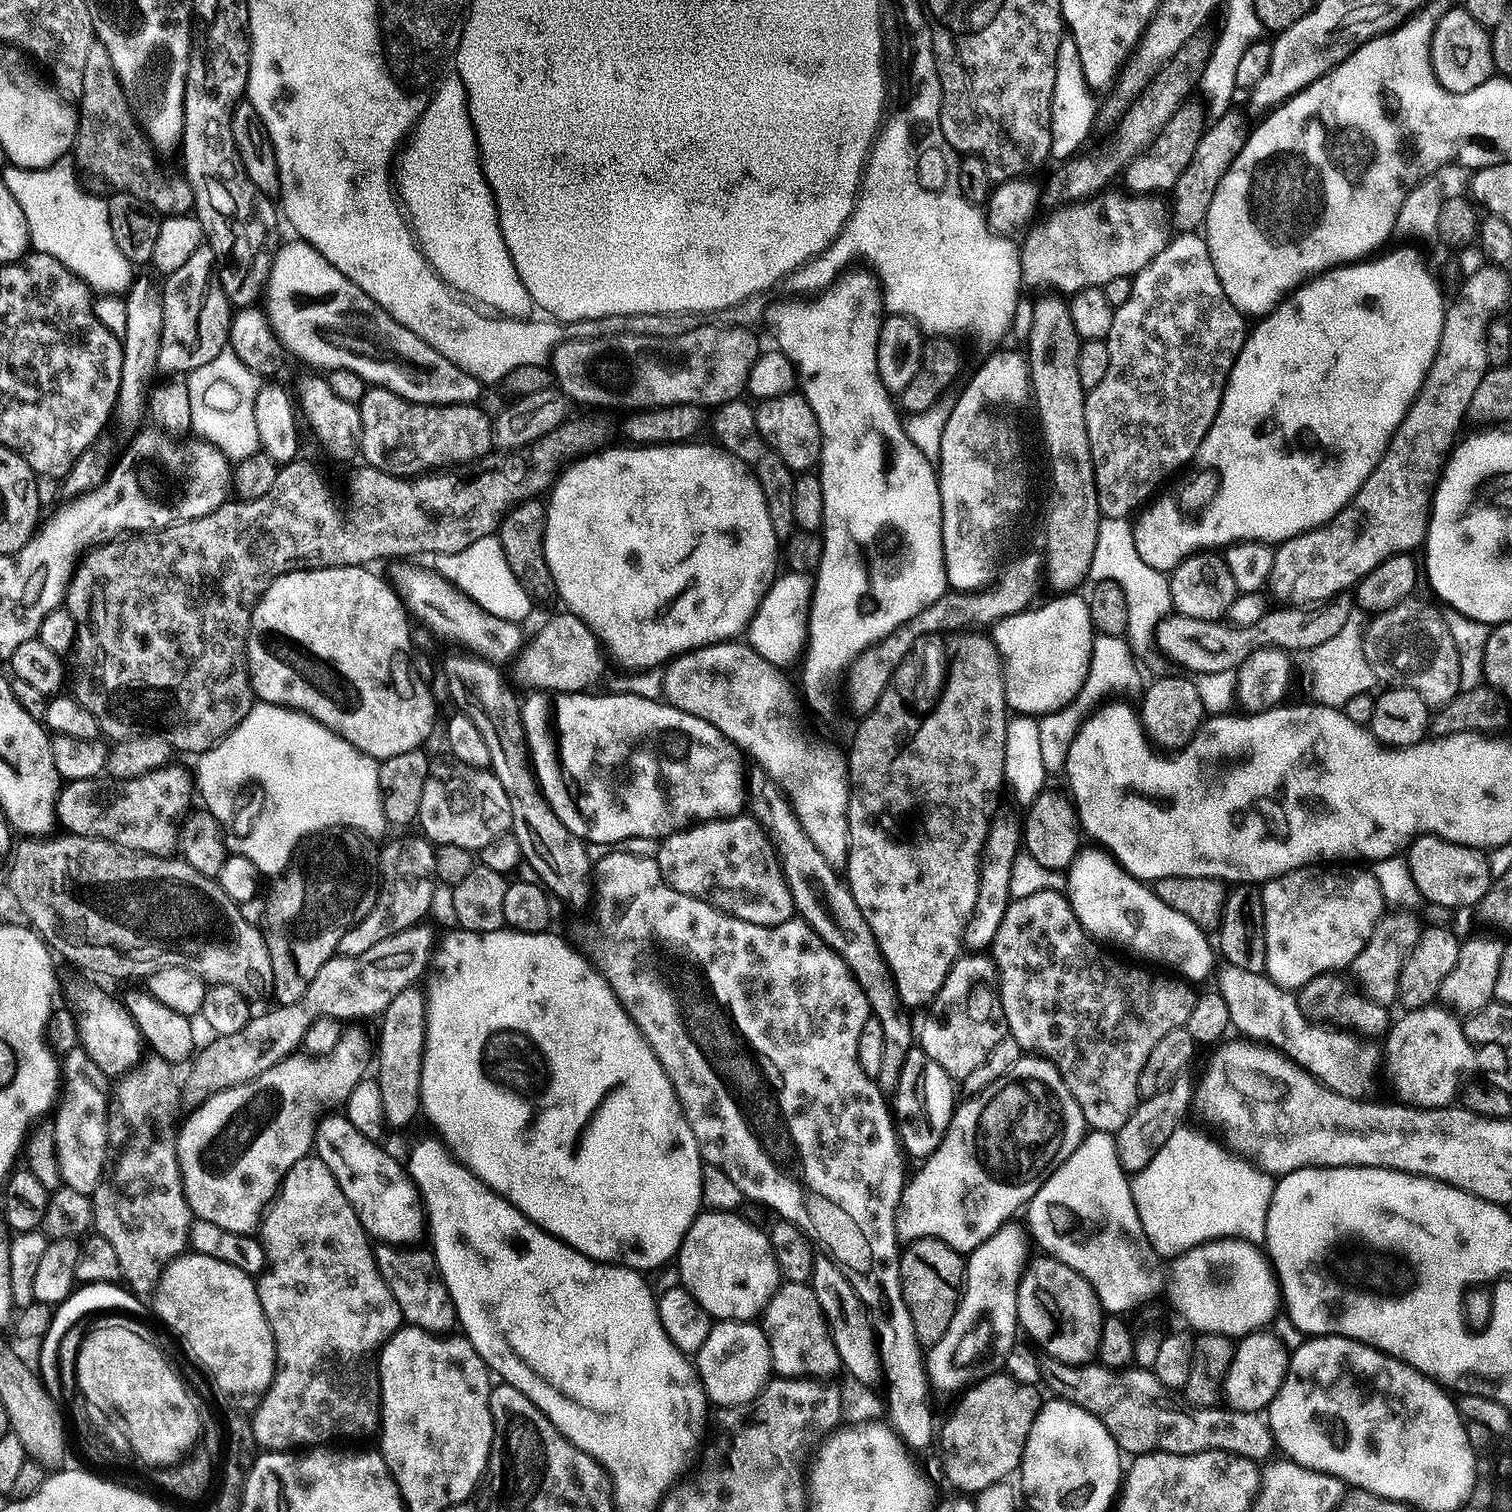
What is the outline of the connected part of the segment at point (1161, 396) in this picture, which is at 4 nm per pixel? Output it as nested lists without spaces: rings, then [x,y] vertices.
[[[1180,232],[1173,235],[1165,249],[1157,257],[1154,257],[1137,276],[1131,277],[1131,282],[1130,298],[1126,302],[1122,302],[1122,306],[1116,309],[1114,326],[1110,326],[1110,334],[1107,339],[1110,350],[1110,366],[1106,369],[1102,382],[1098,382],[1098,386],[1087,389],[1084,397],[1086,434],[1089,438],[1090,454],[1093,455],[1098,506],[1100,507],[1100,515],[1104,518],[1131,517],[1161,487],[1159,484],[1175,468],[1181,467],[1180,469],[1183,469],[1196,455],[1202,438],[1206,438],[1206,434],[1218,414],[1220,403],[1224,397],[1224,388],[1228,385],[1228,376],[1232,373],[1232,364],[1238,358],[1246,339],[1246,327],[1244,328],[1246,317],[1244,313],[1233,306],[1230,298],[1226,298],[1226,290],[1222,290],[1222,282],[1218,282],[1218,274],[1214,270],[1214,262],[1210,258],[1208,241],[1204,239],[1203,235],[1196,232]]]

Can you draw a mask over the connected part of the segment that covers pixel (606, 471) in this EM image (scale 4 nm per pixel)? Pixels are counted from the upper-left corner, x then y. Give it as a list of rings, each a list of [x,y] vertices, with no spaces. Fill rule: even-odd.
[[[700,442],[627,446],[628,448],[609,446],[563,469],[556,477],[556,483],[552,485],[546,500],[544,550],[546,562],[549,563],[550,573],[556,583],[556,595],[560,600],[564,599],[563,607],[573,612],[592,631],[603,651],[609,657],[612,655],[624,670],[656,670],[684,652],[693,652],[707,644],[735,641],[739,637],[736,635],[739,632],[741,635],[747,629],[756,608],[778,575],[778,541],[770,522],[770,510],[766,510],[764,485],[757,480],[756,473],[737,456],[730,455],[715,443],[696,443]]]

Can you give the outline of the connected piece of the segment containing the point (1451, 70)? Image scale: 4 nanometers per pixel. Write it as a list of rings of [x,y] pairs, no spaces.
[[[1454,6],[1436,23],[1432,32],[1432,69],[1437,82],[1448,92],[1475,92],[1492,79],[1492,37],[1489,29],[1470,18],[1467,7]]]

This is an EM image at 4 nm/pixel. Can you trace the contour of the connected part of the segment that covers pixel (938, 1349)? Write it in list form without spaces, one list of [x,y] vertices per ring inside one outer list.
[[[1008,1222],[1004,1227],[992,1233],[986,1242],[976,1244],[972,1253],[967,1253],[960,1304],[956,1308],[954,1318],[950,1318],[950,1326],[946,1334],[942,1334],[939,1342],[931,1345],[926,1352],[927,1381],[935,1391],[937,1388],[940,1392],[960,1394],[983,1380],[984,1377],[1001,1371],[1004,1359],[1010,1354],[1012,1345],[1018,1340],[1016,1291],[1020,1285],[1021,1275],[1030,1260],[1028,1244],[1030,1245],[1030,1240],[1025,1229],[1023,1227],[1020,1229],[1016,1222]]]

